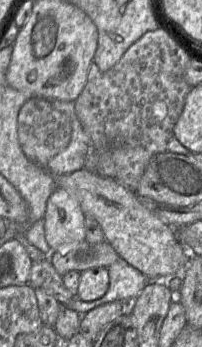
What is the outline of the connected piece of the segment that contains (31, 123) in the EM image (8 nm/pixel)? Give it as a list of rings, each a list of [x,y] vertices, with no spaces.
[[[31,97],[20,108],[17,134],[21,149],[29,161],[46,168],[48,162],[62,150],[71,139],[72,126],[68,116],[51,105],[52,98]]]

